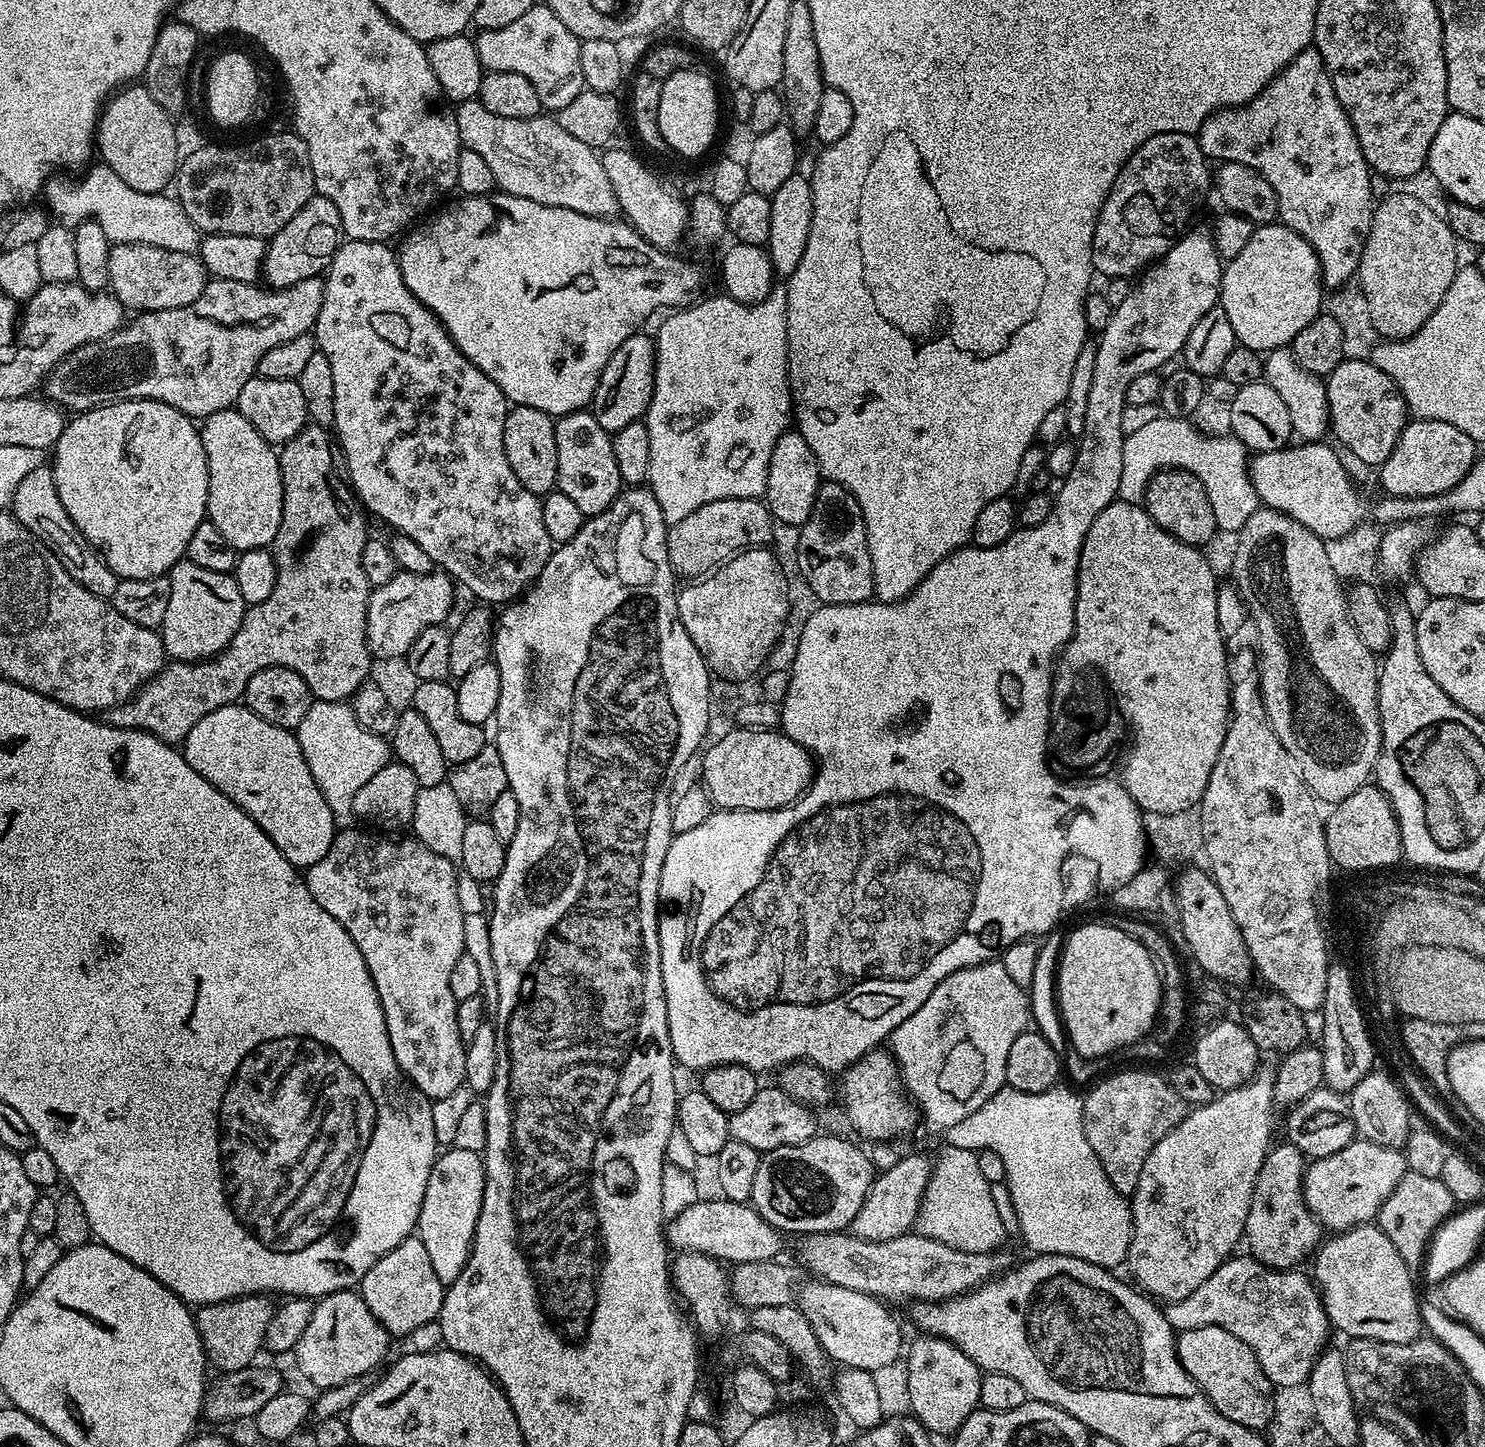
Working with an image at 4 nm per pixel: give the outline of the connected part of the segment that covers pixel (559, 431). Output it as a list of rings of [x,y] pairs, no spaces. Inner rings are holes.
[[[588,410],[561,416],[555,421],[555,426],[558,450],[556,488],[578,505],[585,518],[602,514],[622,491],[618,462],[614,462],[612,436],[598,426],[598,418],[594,418]]]

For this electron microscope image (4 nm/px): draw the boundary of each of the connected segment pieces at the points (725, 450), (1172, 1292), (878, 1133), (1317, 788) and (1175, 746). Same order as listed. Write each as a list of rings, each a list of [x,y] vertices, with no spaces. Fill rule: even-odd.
[[[773,287],[772,293],[761,304],[743,304],[727,294],[719,295],[712,296],[709,300],[701,299],[691,306],[685,306],[665,315],[668,317],[661,322],[660,329],[654,332],[656,369],[654,370],[654,390],[646,413],[646,423],[650,434],[650,474],[646,484],[651,488],[658,506],[662,506],[662,518],[670,526],[682,522],[682,518],[686,518],[686,514],[694,514],[694,510],[698,510],[698,506],[706,506],[706,502],[718,502],[722,498],[763,497],[774,442],[778,442],[778,438],[783,432],[789,431],[790,417],[794,412],[792,388],[788,384],[787,287]]]
[[[1257,1067],[1252,1078],[1242,1086],[1230,1088],[1216,1094],[1212,1100],[1200,1107],[1193,1107],[1165,1136],[1160,1139],[1146,1154],[1146,1162],[1142,1162],[1142,1174],[1138,1174],[1138,1186],[1130,1193],[1130,1207],[1132,1209],[1132,1241],[1128,1247],[1128,1258],[1126,1269],[1133,1276],[1131,1279],[1149,1297],[1160,1302],[1171,1302],[1186,1298],[1186,1294],[1194,1294],[1210,1274],[1218,1270],[1218,1266],[1223,1264],[1237,1251],[1236,1243],[1241,1243],[1246,1226],[1246,1214],[1250,1210],[1250,1198],[1254,1194],[1254,1182],[1258,1178],[1258,1170],[1262,1170],[1262,1162],[1266,1158],[1272,1140],[1272,1108],[1274,1109],[1274,1072],[1271,1067]]]
[[[883,1047],[872,1049],[857,1062],[845,1068],[838,1082],[838,1100],[844,1103],[844,1112],[852,1128],[868,1142],[895,1141],[895,1136],[908,1136],[918,1124],[918,1109],[904,1091],[900,1067],[891,1051]]]
[[[1261,506],[1242,526],[1236,540],[1236,557],[1232,560],[1231,579],[1240,592],[1240,596],[1246,602],[1248,613],[1252,615],[1252,621],[1256,627],[1256,651],[1260,654],[1260,689],[1266,706],[1266,714],[1274,734],[1278,734],[1278,742],[1290,754],[1296,771],[1304,780],[1304,784],[1312,791],[1317,801],[1328,803],[1328,806],[1335,806],[1342,798],[1350,798],[1354,790],[1358,790],[1364,784],[1369,783],[1376,767],[1376,759],[1380,757],[1380,707],[1378,706],[1378,660],[1370,650],[1358,638],[1358,630],[1348,617],[1348,597],[1345,585],[1336,576],[1334,569],[1330,566],[1327,557],[1327,543],[1320,537],[1307,529],[1306,526],[1284,513],[1276,512],[1272,508]]]
[[[1119,498],[1113,500],[1110,506],[1106,506],[1106,510],[1102,510],[1102,514],[1098,514],[1098,518],[1094,518],[1090,530],[1086,530],[1086,538],[1082,542],[1082,550],[1080,551],[1078,578],[1076,579],[1076,625],[1074,626],[1073,635],[1079,638],[1080,648],[1084,648],[1084,656],[1088,656],[1088,660],[1096,660],[1096,664],[1100,664],[1100,668],[1104,668],[1104,672],[1108,672],[1108,683],[1112,685],[1112,688],[1115,688],[1115,694],[1120,699],[1120,707],[1116,712],[1122,715],[1127,731],[1132,731],[1132,749],[1129,750],[1128,761],[1124,764],[1122,783],[1126,791],[1130,794],[1132,801],[1140,807],[1141,813],[1144,814],[1148,812],[1153,812],[1154,814],[1177,814],[1178,811],[1186,810],[1187,807],[1200,803],[1202,794],[1206,790],[1206,782],[1210,778],[1210,770],[1214,770],[1214,766],[1218,762],[1218,750],[1222,750],[1222,742],[1226,738],[1226,730],[1228,729],[1228,713],[1232,707],[1229,693],[1226,694],[1226,698],[1222,698],[1222,704],[1220,704],[1220,700],[1218,700],[1218,704],[1216,704],[1216,700],[1212,700],[1212,704],[1208,704],[1208,700],[1206,700],[1206,708],[1202,708],[1204,704],[1198,704],[1196,702],[1196,694],[1198,694],[1198,690],[1196,690],[1198,684],[1196,682],[1228,682],[1228,663],[1226,662],[1224,639],[1218,630],[1218,610],[1216,609],[1216,585],[1218,583],[1218,577],[1212,573],[1212,568],[1208,565],[1207,558],[1200,552],[1203,551],[1197,545],[1182,542],[1178,538],[1174,538],[1166,530],[1162,530],[1162,526],[1158,526],[1158,522],[1154,522],[1154,518],[1150,518],[1147,508],[1141,506],[1139,503],[1130,500],[1121,500]]]

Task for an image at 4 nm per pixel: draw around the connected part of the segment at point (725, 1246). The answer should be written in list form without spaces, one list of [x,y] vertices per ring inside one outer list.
[[[700,1198],[696,1204],[669,1219],[666,1224],[666,1239],[673,1249],[683,1252],[703,1252],[719,1262],[735,1266],[746,1262],[775,1260],[781,1254],[785,1237],[779,1228],[773,1228],[751,1203],[739,1204],[733,1200],[715,1198],[708,1201]]]

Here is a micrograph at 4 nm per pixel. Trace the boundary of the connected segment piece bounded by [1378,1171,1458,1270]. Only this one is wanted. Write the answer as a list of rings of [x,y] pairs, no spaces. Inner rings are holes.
[[[1409,1171],[1402,1178],[1402,1182],[1394,1186],[1394,1194],[1390,1194],[1386,1202],[1382,1202],[1378,1226],[1386,1234],[1386,1238],[1394,1242],[1394,1250],[1398,1250],[1402,1262],[1406,1262],[1409,1269],[1416,1270],[1425,1261],[1433,1234],[1450,1219],[1457,1208],[1454,1194],[1446,1190],[1438,1176],[1427,1177],[1426,1174]]]

